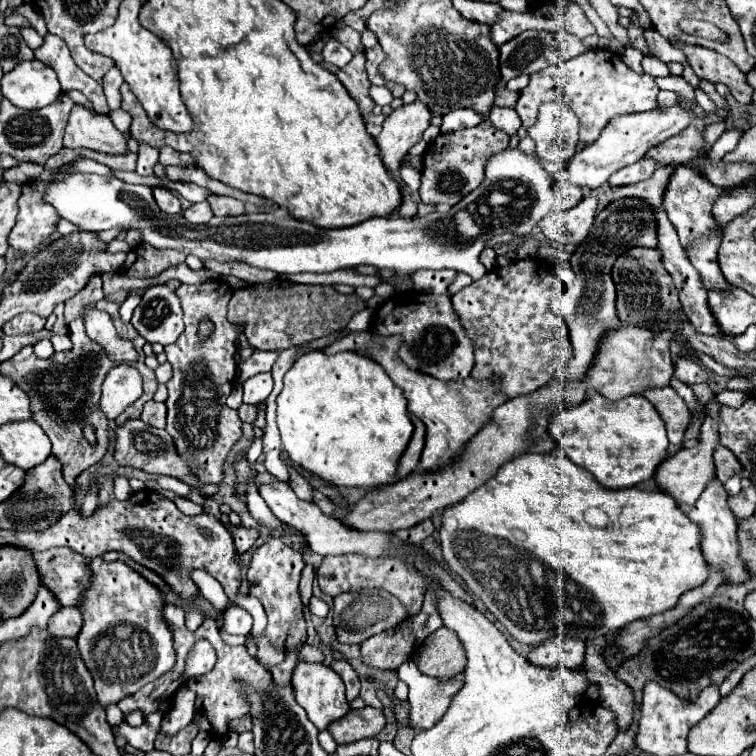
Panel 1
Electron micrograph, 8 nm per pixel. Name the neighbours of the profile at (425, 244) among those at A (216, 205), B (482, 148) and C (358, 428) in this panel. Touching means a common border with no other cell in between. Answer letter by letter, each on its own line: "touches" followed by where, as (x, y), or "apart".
A: touches (229, 215)
B: touches (484, 175)
C: apart

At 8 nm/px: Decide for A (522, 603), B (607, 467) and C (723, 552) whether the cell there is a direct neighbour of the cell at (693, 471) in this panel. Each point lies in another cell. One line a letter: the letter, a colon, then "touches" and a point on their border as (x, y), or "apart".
A: touches (671, 496)
B: touches (658, 466)
C: touches (700, 494)

